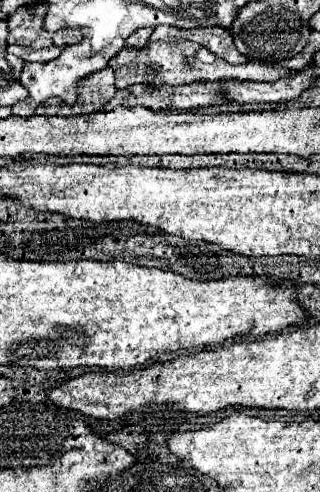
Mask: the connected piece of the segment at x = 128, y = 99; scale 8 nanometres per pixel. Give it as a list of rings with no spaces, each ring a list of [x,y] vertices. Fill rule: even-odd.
[[[203,83],[193,85],[179,85],[179,87],[161,87],[161,89],[147,89],[135,85],[135,91],[117,91],[117,95],[107,103],[107,109],[125,105],[141,105],[149,109],[201,109],[203,107]]]

